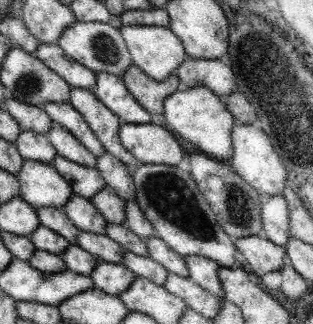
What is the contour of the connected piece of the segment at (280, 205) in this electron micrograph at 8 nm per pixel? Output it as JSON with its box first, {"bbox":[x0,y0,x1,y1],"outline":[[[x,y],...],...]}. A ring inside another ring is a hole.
{"bbox":[258,194,290,247],"outline":[[[275,194],[263,198],[260,212],[261,230],[258,236],[273,244],[285,247],[290,239],[288,227],[288,206],[285,199]]]}

